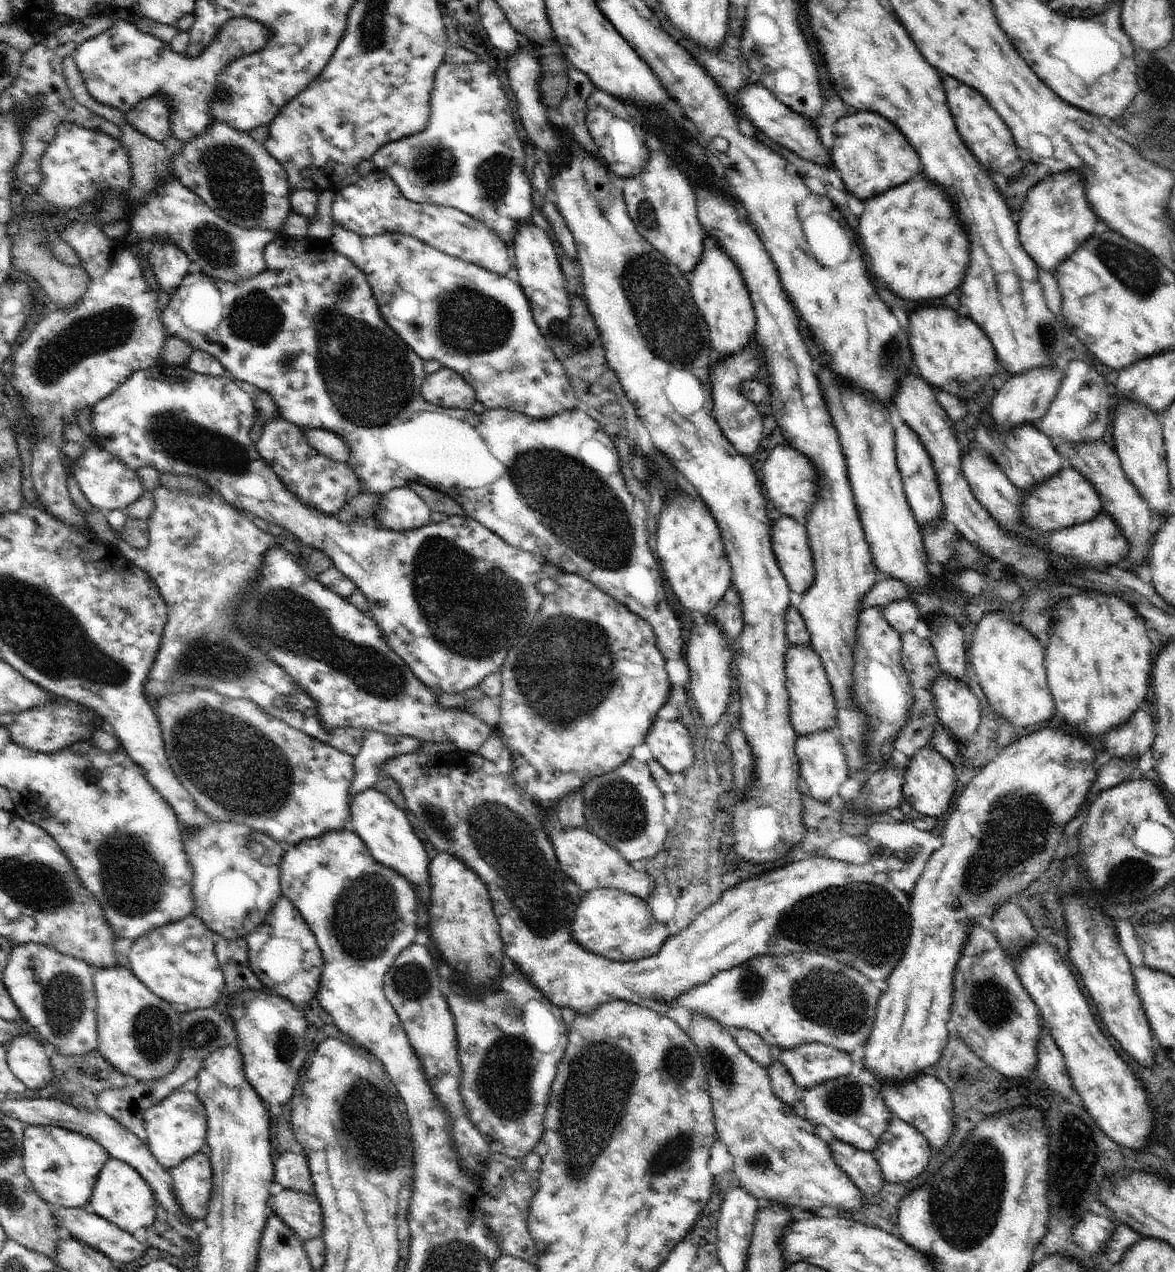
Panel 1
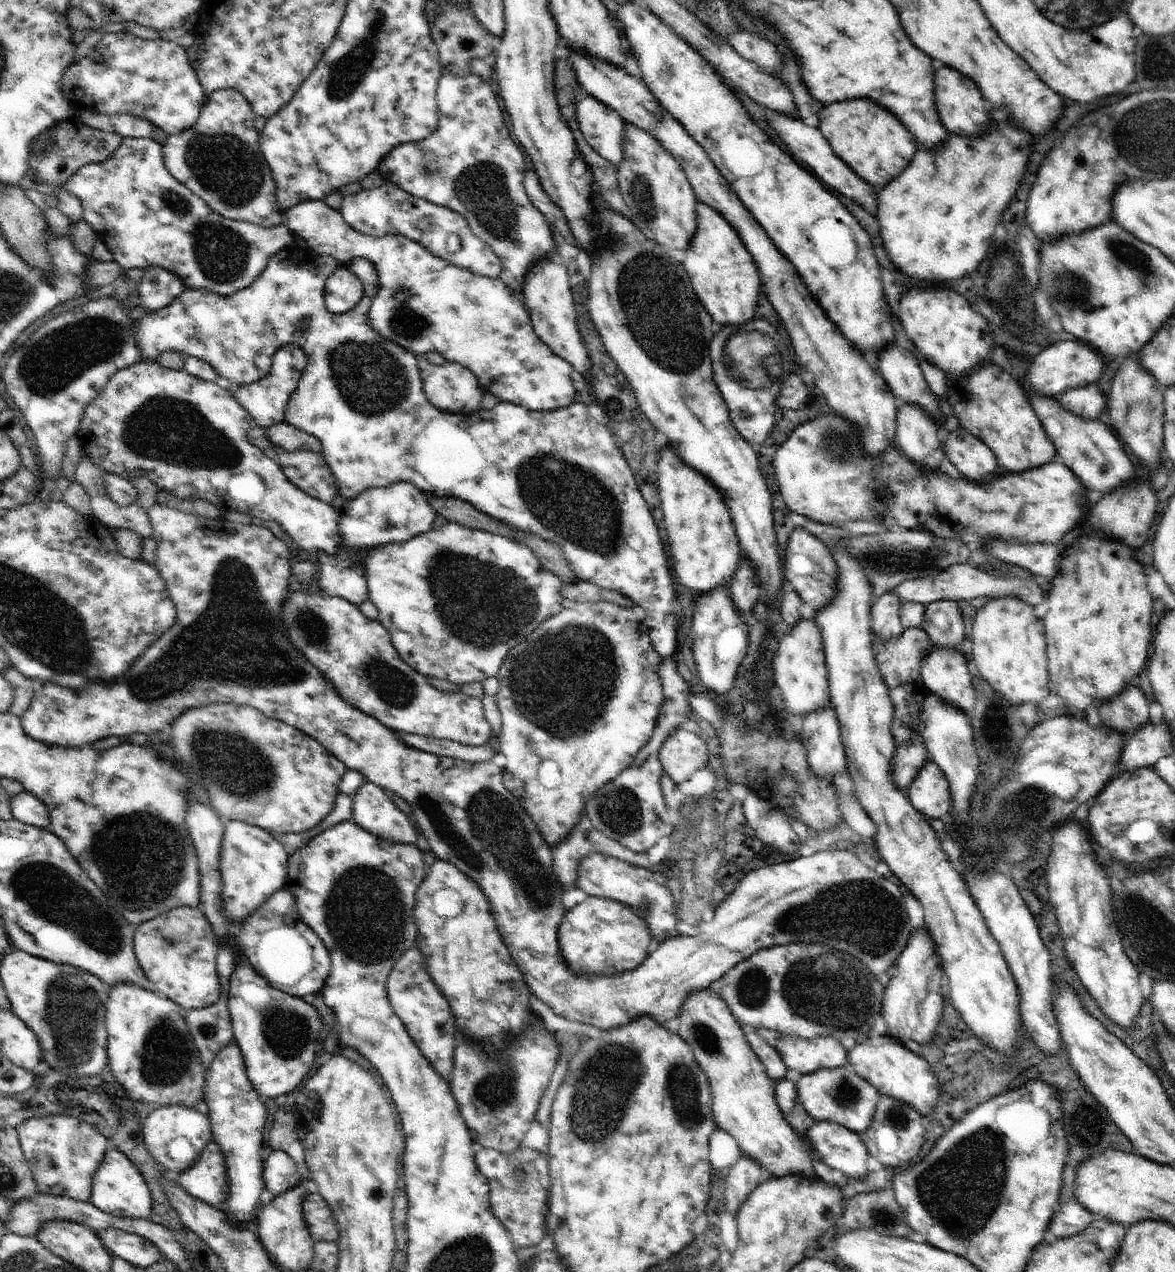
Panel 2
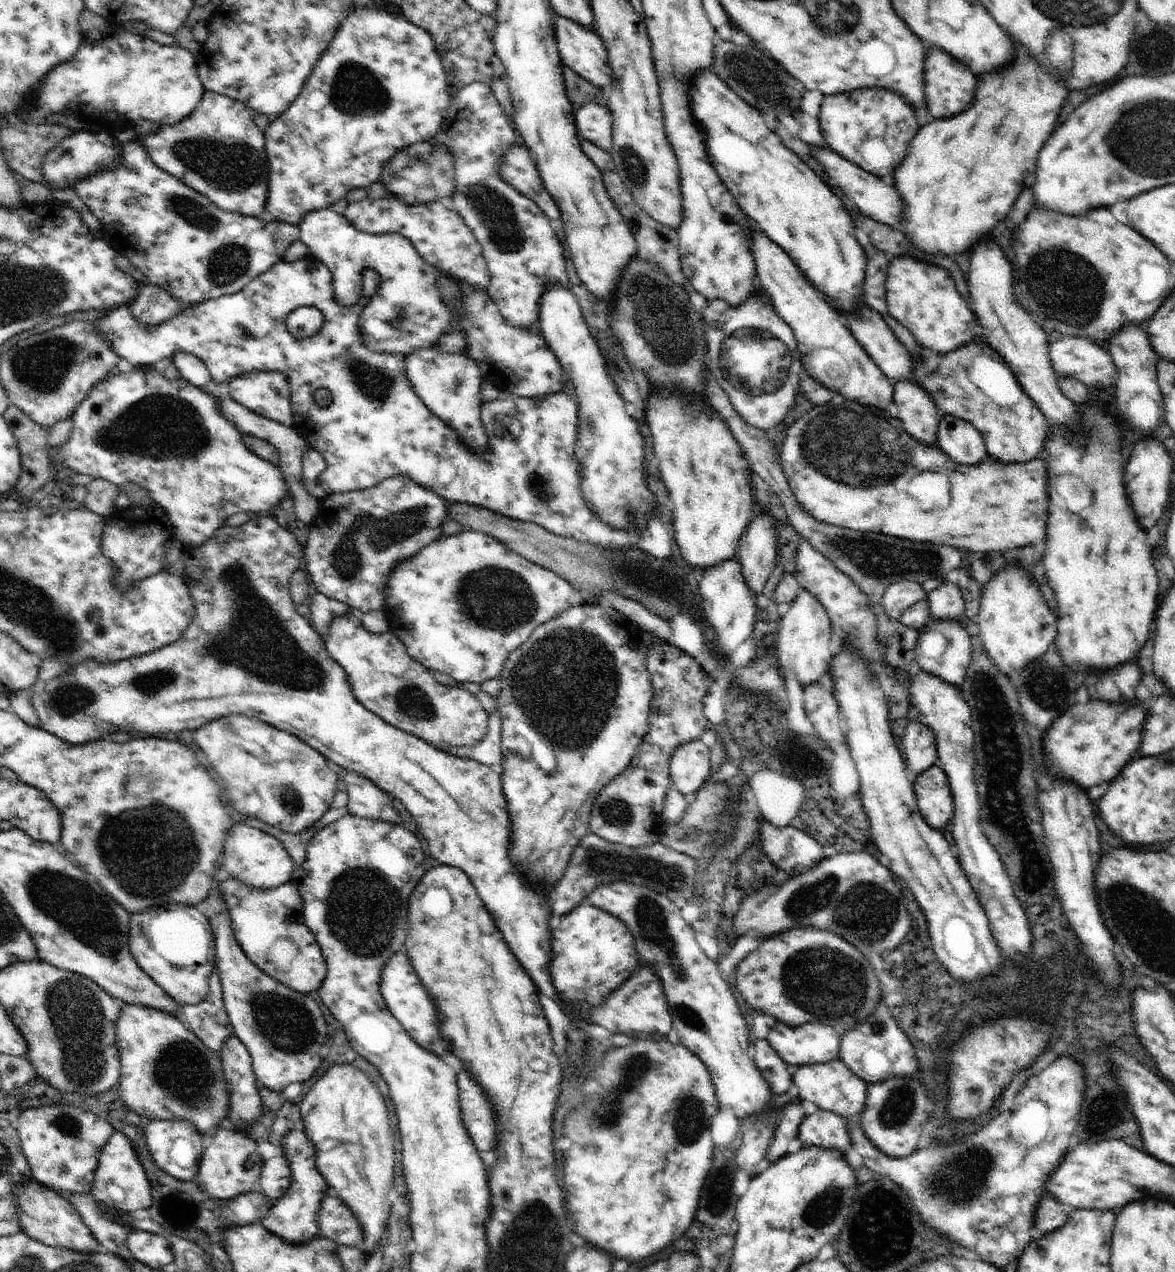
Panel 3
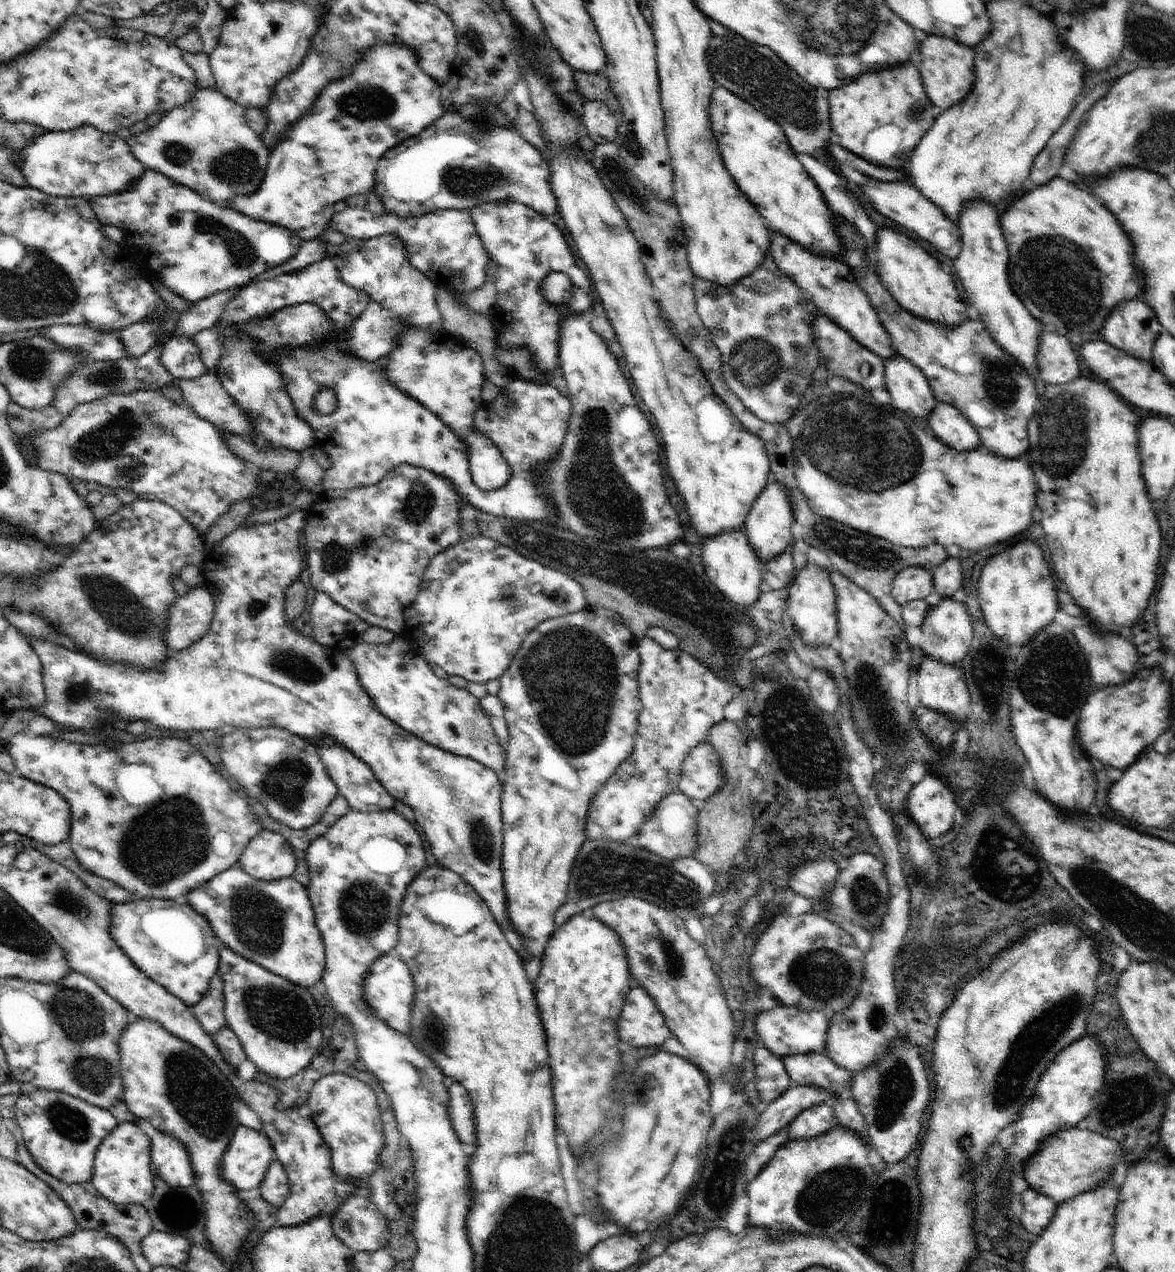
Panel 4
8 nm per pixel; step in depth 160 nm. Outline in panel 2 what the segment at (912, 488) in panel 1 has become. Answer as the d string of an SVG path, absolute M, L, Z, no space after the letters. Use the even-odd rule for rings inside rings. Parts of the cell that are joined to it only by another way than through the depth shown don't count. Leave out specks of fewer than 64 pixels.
M900 405L896 444L906 456L928 468L938 468L945 456L944 441L938 424L920 406Z

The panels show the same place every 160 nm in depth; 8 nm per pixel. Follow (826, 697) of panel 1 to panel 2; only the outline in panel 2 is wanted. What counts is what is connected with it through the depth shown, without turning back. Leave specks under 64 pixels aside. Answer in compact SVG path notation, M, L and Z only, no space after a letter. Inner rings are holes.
M802 617L802 620L798 620L798 624L794 624L792 630L779 641L770 671L774 683L782 692L787 714L806 716L818 708L830 706L830 688L822 636L814 617Z

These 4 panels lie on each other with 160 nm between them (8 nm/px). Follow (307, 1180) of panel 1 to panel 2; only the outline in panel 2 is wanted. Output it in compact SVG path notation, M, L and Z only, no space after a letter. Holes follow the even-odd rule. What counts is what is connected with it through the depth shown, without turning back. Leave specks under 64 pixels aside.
M273 1151L264 1160L263 1179L266 1190L275 1197L287 1193L302 1180L303 1167L286 1153L286 1151Z

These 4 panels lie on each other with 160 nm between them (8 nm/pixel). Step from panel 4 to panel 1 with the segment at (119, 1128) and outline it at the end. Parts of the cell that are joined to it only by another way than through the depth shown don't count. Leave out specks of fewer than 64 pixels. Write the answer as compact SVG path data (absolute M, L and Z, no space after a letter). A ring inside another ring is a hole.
M108 1157L99 1172L90 1202L85 1209L129 1233L136 1232L139 1228L151 1227L157 1215L156 1199L150 1185L134 1167L112 1157Z

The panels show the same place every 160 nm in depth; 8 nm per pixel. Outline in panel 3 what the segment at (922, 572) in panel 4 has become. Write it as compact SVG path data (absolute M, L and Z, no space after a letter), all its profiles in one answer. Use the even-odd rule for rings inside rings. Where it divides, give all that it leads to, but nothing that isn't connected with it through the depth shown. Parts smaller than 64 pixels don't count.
M915 581L891 584L882 599L882 606L886 614L893 621L898 621L910 606L926 596L928 592L923 585L923 583Z

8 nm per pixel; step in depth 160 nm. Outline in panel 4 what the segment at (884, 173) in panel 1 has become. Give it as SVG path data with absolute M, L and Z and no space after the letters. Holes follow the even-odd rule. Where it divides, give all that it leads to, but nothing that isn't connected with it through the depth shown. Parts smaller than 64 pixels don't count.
M915 55L902 66L860 74L858 80L829 90L831 140L876 166L900 169L908 162L926 130L930 130L934 120L944 112L926 96Z

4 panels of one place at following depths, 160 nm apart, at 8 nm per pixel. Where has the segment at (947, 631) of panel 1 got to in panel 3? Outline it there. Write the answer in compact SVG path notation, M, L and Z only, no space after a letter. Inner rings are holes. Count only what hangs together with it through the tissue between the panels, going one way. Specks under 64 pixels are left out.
M940 579L940 584L926 594L933 618L956 619L965 611L965 602L958 584Z

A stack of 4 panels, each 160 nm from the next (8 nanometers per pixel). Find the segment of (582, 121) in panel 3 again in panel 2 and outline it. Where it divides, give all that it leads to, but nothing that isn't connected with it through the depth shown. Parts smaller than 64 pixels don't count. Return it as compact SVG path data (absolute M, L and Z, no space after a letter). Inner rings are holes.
M586 95L577 103L576 122L584 130L586 142L602 158L618 166L624 158L623 126L625 120L607 104Z

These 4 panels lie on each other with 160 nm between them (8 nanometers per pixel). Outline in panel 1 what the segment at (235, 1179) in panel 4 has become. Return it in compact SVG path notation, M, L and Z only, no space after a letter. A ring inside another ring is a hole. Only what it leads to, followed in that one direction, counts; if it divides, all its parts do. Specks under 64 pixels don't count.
M198 1151L168 1170L183 1213L195 1221L205 1219L213 1189L213 1170L207 1151Z

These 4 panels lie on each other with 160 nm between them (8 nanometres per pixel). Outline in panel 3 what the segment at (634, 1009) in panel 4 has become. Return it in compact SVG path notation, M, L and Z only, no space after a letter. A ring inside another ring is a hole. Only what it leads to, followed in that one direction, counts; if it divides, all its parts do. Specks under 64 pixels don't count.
M640 966L634 974L613 993L599 1007L591 1009L587 1022L600 1025L615 1034L618 1038L623 1036L653 1037L664 1036L673 1027L671 1010L668 1006L661 980L650 967Z

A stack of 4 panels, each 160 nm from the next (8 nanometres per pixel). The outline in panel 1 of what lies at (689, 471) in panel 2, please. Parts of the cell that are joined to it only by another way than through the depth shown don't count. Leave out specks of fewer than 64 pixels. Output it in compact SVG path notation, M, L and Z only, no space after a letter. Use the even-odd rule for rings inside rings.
M684 490L672 492L670 496L670 502L662 506L658 520L655 555L664 578L681 604L696 612L693 615L699 612L704 617L710 617L713 608L733 584L730 561L722 546L720 530L700 498L694 498Z

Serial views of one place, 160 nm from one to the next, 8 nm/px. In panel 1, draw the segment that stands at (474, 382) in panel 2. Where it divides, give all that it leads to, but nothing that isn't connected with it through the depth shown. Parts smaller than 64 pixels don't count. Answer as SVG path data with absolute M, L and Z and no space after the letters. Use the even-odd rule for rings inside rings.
M444 366L423 380L421 396L428 402L449 409L470 409L477 401L476 391L462 375Z

